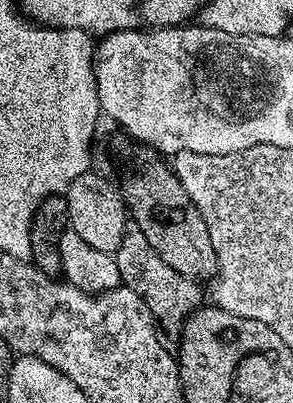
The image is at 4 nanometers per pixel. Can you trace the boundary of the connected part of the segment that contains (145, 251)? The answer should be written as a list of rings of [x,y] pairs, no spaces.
[[[136,226],[127,227],[113,257],[118,263],[122,284],[138,295],[141,307],[150,311],[157,331],[162,331],[160,339],[164,350],[173,353],[178,341],[182,339],[182,327],[185,326],[186,319],[201,306],[203,285],[189,276],[181,276],[176,270],[168,267],[164,258],[160,258],[160,254],[152,250],[148,238],[144,238],[144,234]]]

